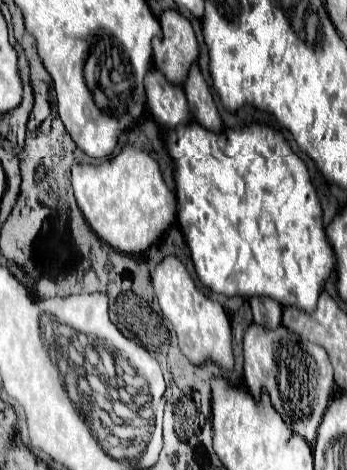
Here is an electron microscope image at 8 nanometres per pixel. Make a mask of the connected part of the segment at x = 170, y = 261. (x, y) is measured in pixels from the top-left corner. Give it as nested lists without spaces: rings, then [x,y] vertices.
[[[174,255],[164,257],[152,273],[152,285],[154,285],[154,293],[158,297],[160,309],[172,321],[174,331],[178,335],[178,345],[180,345],[182,353],[188,357],[188,361],[194,365],[204,365],[206,361],[212,361],[212,363],[232,371],[234,357],[232,357],[228,315],[218,301],[212,301],[210,297],[206,297],[194,285],[184,263],[178,261]]]

